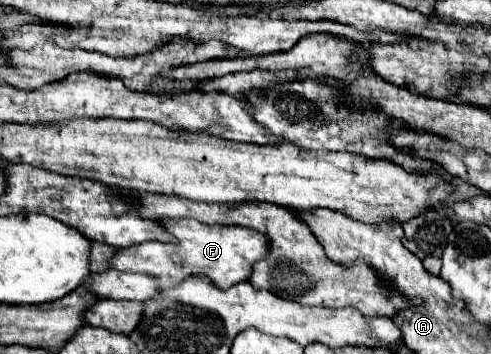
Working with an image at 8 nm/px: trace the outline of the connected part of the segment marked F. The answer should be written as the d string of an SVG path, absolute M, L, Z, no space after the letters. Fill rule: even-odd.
M162 220L162 228L172 232L178 242L162 244L162 242L144 242L134 248L118 250L110 258L110 268L122 272L140 272L158 280L158 286L172 288L178 280L190 274L206 274L218 288L230 288L238 282L250 278L250 268L254 260L266 256L266 238L252 228L242 226L206 226L196 220Z

